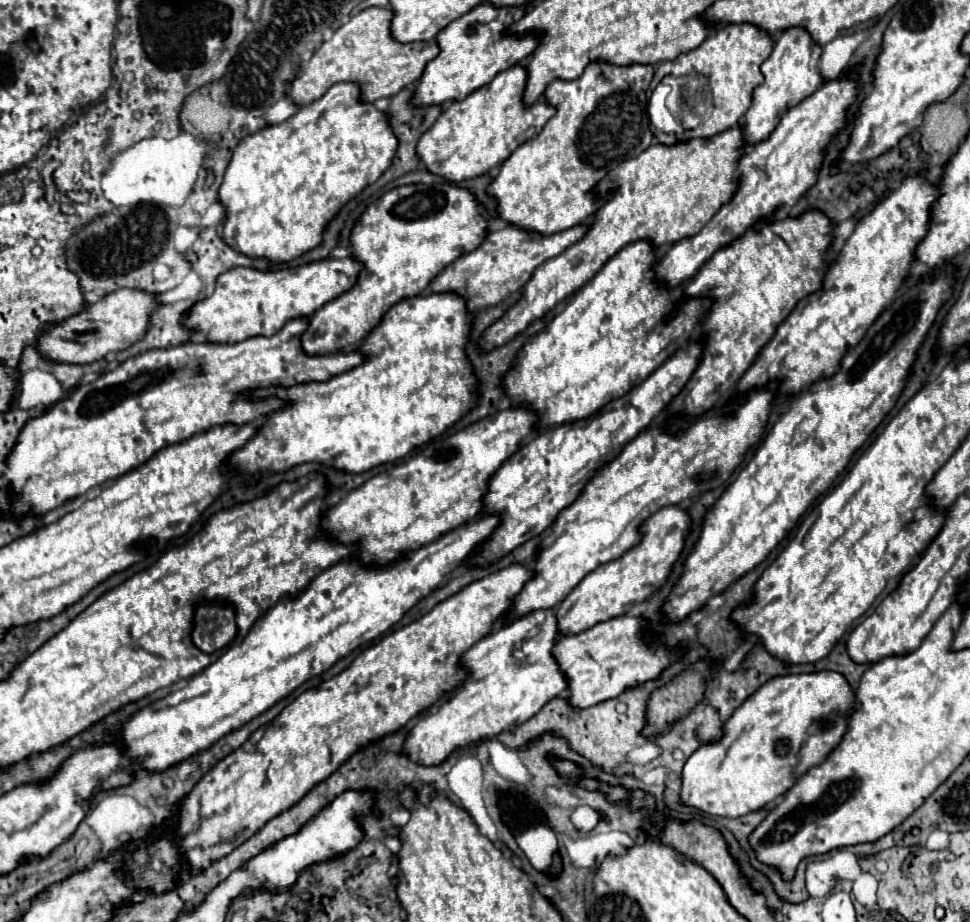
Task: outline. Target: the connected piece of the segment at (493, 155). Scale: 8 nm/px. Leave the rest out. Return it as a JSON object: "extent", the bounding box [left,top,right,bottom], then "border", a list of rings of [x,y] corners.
{"extent":[417,64,555,182],"border":[[[517,64],[499,72],[487,86],[477,88],[465,100],[445,106],[433,128],[427,130],[417,144],[417,154],[427,170],[451,182],[469,180],[503,164],[523,142],[539,134],[545,122],[555,114],[555,106],[545,100],[527,106],[523,102],[525,84],[527,68]]]}

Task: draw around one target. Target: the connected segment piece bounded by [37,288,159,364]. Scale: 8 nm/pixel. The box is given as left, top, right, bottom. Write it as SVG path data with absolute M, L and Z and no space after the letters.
M123 288L117 290L103 300L91 304L85 312L71 316L67 322L57 326L47 326L43 336L39 338L37 350L55 362L71 362L71 364L89 364L101 360L107 352L119 352L127 346L133 346L147 334L147 326L151 326L151 310L159 306L155 294L139 290L139 288Z

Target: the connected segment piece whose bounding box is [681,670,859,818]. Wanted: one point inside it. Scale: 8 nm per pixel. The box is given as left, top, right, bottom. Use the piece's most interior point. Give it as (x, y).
(744, 772)

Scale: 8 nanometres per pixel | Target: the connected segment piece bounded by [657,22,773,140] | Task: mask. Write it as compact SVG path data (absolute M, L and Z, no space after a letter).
M743 22L743 24L725 24L719 30L715 30L699 48L681 54L673 62L661 62L657 64L657 80L659 76L673 74L689 74L691 68L699 74L707 76L713 90L713 116L709 116L705 122L701 122L693 130L685 130L677 136L677 140L691 140L691 138L711 138L715 134L725 132L727 128L739 124L739 120L747 114L753 98L753 90L763 84L761 64L769 58L773 50L773 36L755 24Z

